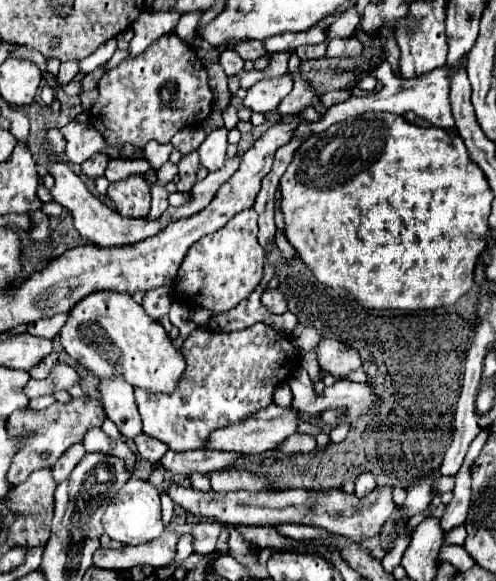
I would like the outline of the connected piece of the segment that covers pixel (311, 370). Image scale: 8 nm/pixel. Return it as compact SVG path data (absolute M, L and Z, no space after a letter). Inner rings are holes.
M315 351L304 353L301 358L302 361L300 362L300 365L307 371L312 382L315 383L319 381L321 367L316 361L317 355L315 354Z

